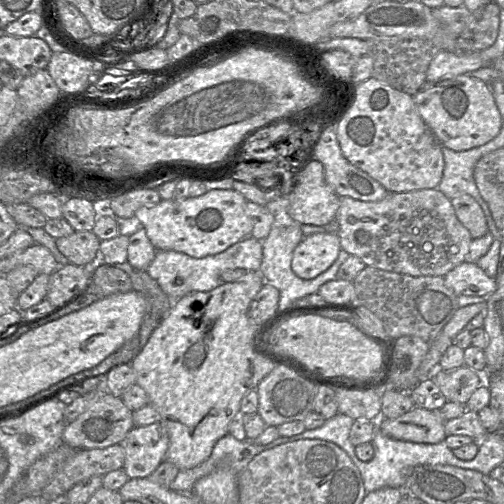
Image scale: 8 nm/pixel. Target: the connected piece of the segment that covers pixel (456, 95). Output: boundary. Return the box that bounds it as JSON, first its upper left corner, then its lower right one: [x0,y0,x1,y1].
[413,75,503,151]

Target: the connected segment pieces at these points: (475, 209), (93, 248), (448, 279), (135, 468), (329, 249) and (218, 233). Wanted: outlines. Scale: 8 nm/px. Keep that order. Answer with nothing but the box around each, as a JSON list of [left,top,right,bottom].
[[451,194,489,239],[56,231,100,266],[443,262,496,296],[119,422,168,478],[292,232,340,279],[134,189,253,258]]

